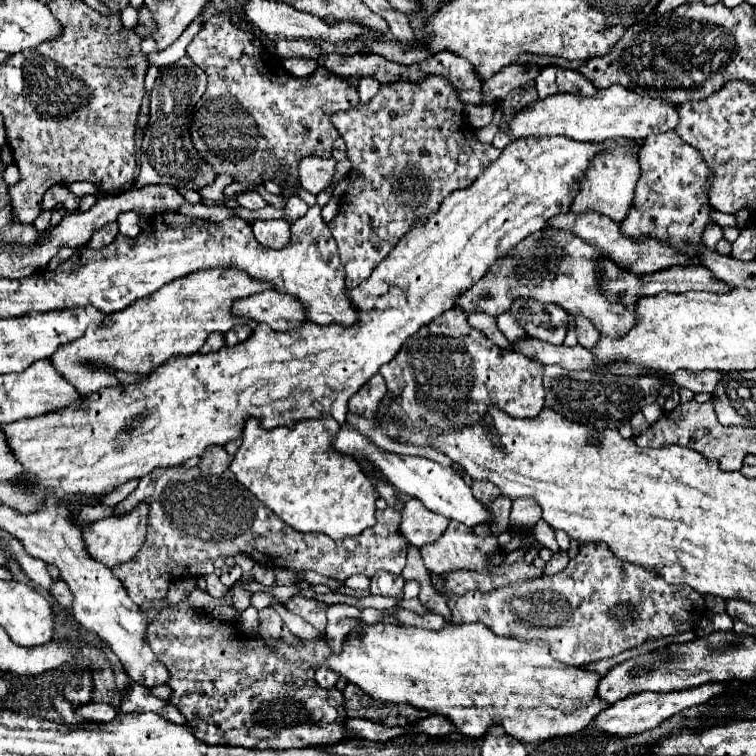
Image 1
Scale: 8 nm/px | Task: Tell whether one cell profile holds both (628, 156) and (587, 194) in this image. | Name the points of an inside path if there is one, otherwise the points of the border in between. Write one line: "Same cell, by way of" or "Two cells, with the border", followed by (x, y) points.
Same cell, by way of (613, 194)

